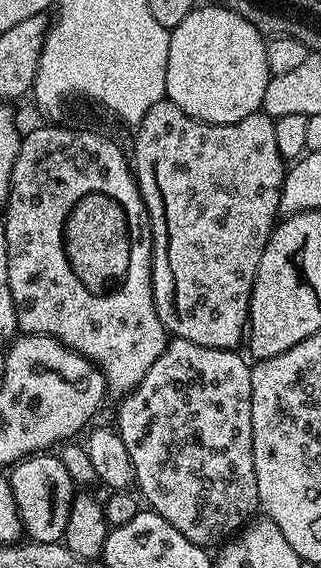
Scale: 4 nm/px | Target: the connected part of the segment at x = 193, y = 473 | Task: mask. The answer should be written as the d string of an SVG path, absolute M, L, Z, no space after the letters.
M171 338L164 353L156 357L156 365L144 373L140 385L121 396L118 407L116 430L132 457L141 498L147 499L149 510L164 517L168 525L176 525L188 541L207 549L241 531L260 507L252 453L251 364L238 354L237 350L212 349L196 345L196 341Z

